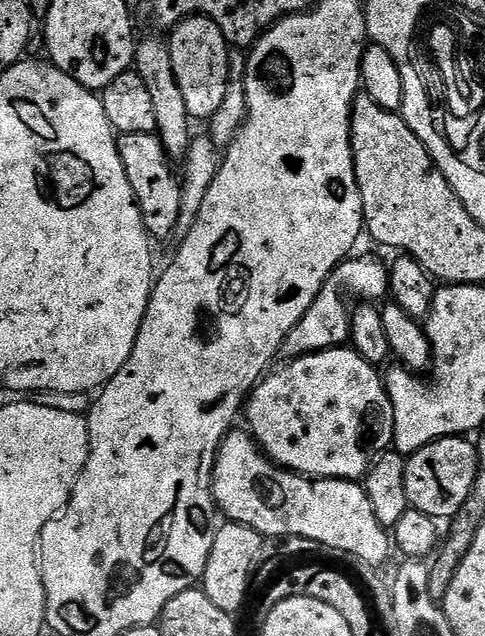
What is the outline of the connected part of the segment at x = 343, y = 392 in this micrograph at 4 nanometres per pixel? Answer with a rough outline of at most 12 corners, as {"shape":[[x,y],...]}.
{"shape":[[351,347],[252,390],[269,461],[359,482],[394,441],[384,377]]}

